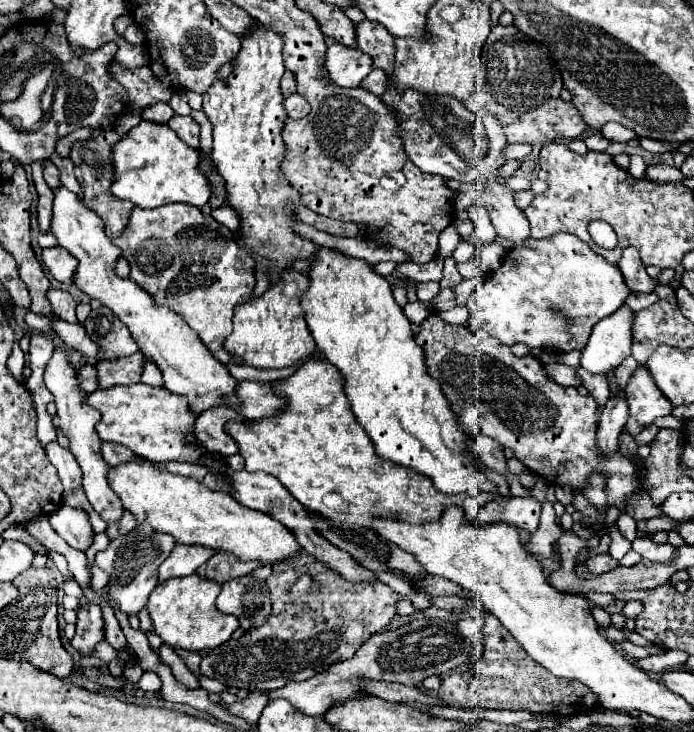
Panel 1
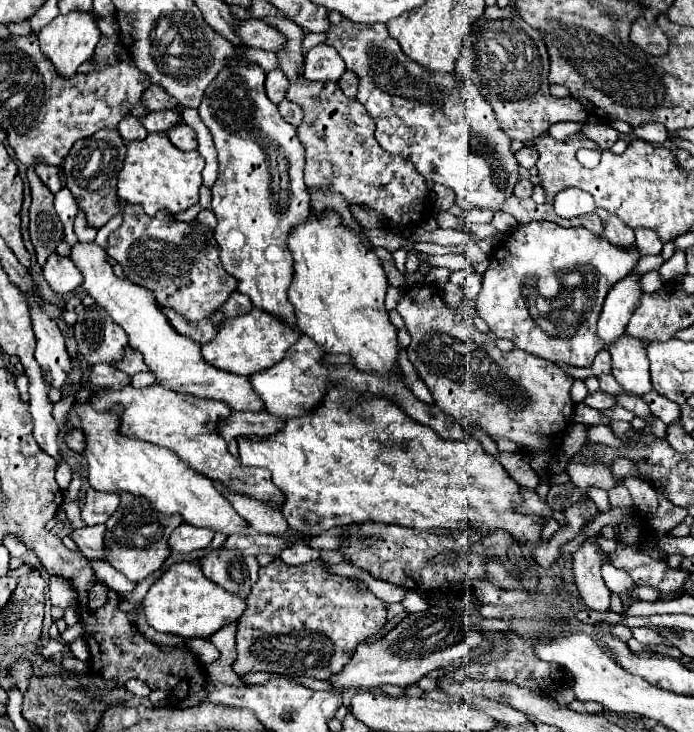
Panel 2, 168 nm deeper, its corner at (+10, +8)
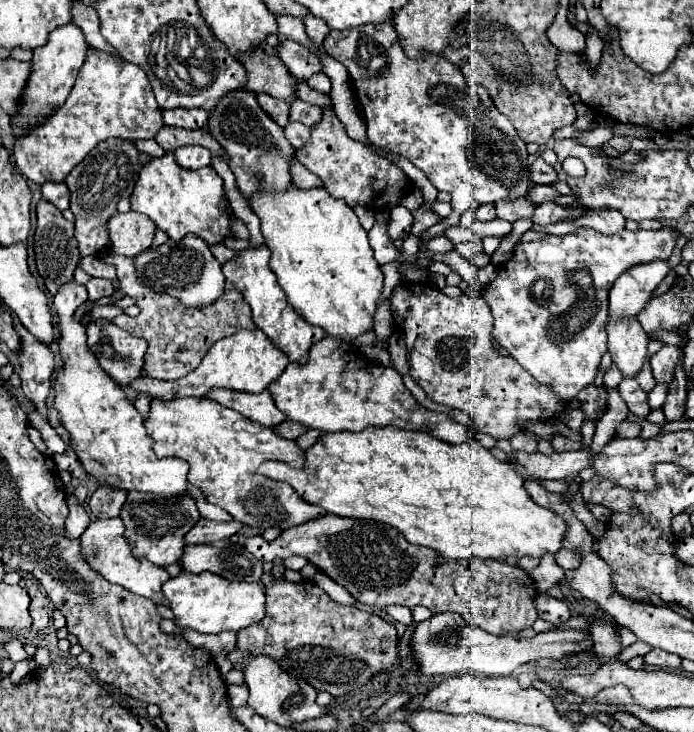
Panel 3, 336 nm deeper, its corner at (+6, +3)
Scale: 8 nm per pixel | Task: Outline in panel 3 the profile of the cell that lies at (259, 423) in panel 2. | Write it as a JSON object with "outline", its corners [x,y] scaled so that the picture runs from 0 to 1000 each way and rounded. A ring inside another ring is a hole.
{"outline":[[[408,575],[408,578],[402,578],[399,583],[390,583],[393,586],[393,592],[399,592],[399,594],[405,594],[405,597],[411,597],[411,600],[428,600],[431,594],[437,594],[442,586],[437,583],[437,581],[431,581],[431,578],[422,578],[422,575]]]}

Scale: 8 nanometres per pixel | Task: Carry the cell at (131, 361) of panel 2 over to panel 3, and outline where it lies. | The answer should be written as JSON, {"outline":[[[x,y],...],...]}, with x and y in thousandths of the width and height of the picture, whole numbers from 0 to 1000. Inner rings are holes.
{"outline":[[[151,343],[148,357],[166,362],[169,381],[171,381],[171,398],[195,406],[195,414],[203,422],[203,428],[197,430],[200,436],[192,439],[195,452],[215,452],[215,455],[229,452],[215,463],[215,477],[209,482],[209,512],[215,515],[244,518],[244,520],[267,515],[272,507],[278,507],[290,496],[298,477],[310,466],[330,460],[341,455],[344,449],[365,449],[367,444],[362,433],[362,419],[353,414],[350,403],[330,387],[324,389],[324,403],[313,414],[301,419],[290,419],[290,422],[269,422],[255,408],[244,403],[226,403],[215,392],[203,389],[197,384],[189,351],[169,348],[163,343]],[[218,447],[226,447],[226,449],[218,449]]]}

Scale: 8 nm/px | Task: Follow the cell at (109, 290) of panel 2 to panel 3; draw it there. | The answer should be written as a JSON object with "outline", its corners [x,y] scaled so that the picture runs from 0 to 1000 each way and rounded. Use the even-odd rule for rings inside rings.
{"outline":[[[313,531],[313,534],[301,534],[301,540],[295,540],[295,542],[318,551],[324,556],[336,556],[339,561],[344,561],[347,567],[353,567],[362,575],[376,578],[379,583],[396,583],[396,581],[402,581],[402,578],[408,578],[414,572],[396,556],[388,534],[359,540],[359,537],[350,537],[350,534]]]}

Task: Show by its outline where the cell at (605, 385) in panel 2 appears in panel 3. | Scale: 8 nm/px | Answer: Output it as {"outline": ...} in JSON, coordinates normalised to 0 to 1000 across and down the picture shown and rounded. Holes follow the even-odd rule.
{"outline":[[[898,518],[889,529],[895,545],[903,551],[906,561],[921,567],[921,570],[932,570],[935,567],[935,553],[932,553],[932,537],[921,529],[921,523],[915,518]]]}

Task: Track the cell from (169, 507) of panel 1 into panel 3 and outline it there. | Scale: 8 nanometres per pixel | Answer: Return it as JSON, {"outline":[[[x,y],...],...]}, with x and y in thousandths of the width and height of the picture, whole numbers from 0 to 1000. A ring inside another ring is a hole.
{"outline":[[[94,387],[79,408],[76,408],[76,425],[82,428],[82,441],[88,449],[88,463],[85,463],[85,477],[88,485],[94,490],[91,496],[91,510],[85,510],[82,523],[79,523],[79,556],[85,559],[85,570],[91,575],[91,583],[99,589],[99,597],[105,602],[108,619],[117,627],[120,638],[125,641],[125,646],[131,646],[134,652],[140,652],[143,657],[151,657],[160,665],[169,668],[180,668],[180,671],[212,671],[220,676],[235,676],[235,679],[258,679],[258,676],[269,676],[272,673],[272,657],[269,657],[269,646],[272,646],[272,633],[267,633],[264,627],[255,624],[235,624],[229,627],[220,619],[220,605],[209,592],[209,581],[206,581],[206,570],[203,564],[192,556],[192,551],[180,542],[177,531],[143,501],[140,490],[128,482],[125,477],[125,466],[122,466],[122,447],[105,436],[105,428],[111,425],[111,419],[125,408],[125,395],[122,389],[114,387]]]}

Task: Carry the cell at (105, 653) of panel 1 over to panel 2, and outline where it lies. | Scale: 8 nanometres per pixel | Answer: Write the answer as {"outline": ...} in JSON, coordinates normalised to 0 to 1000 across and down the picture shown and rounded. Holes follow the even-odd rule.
{"outline":[[[71,874],[59,888],[53,888],[53,893],[59,893],[62,899],[76,899],[79,893],[94,891],[94,888],[99,888],[97,880],[88,880],[88,877],[82,877],[82,874]]]}

